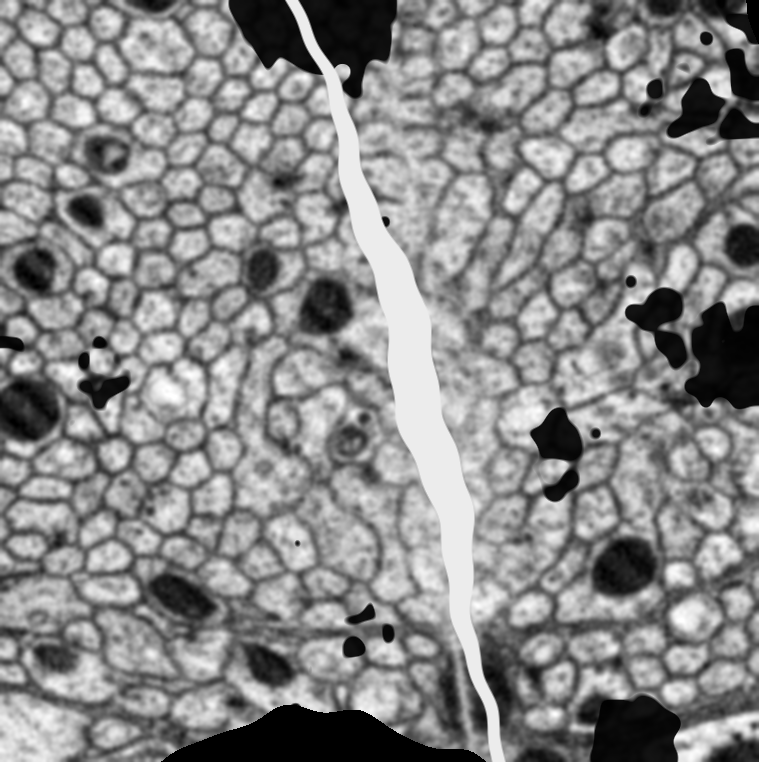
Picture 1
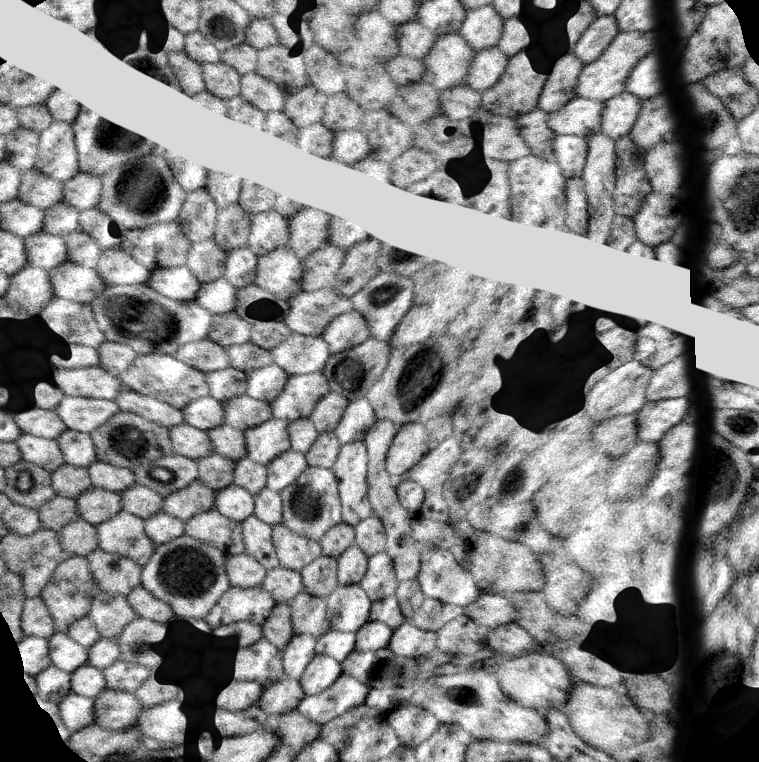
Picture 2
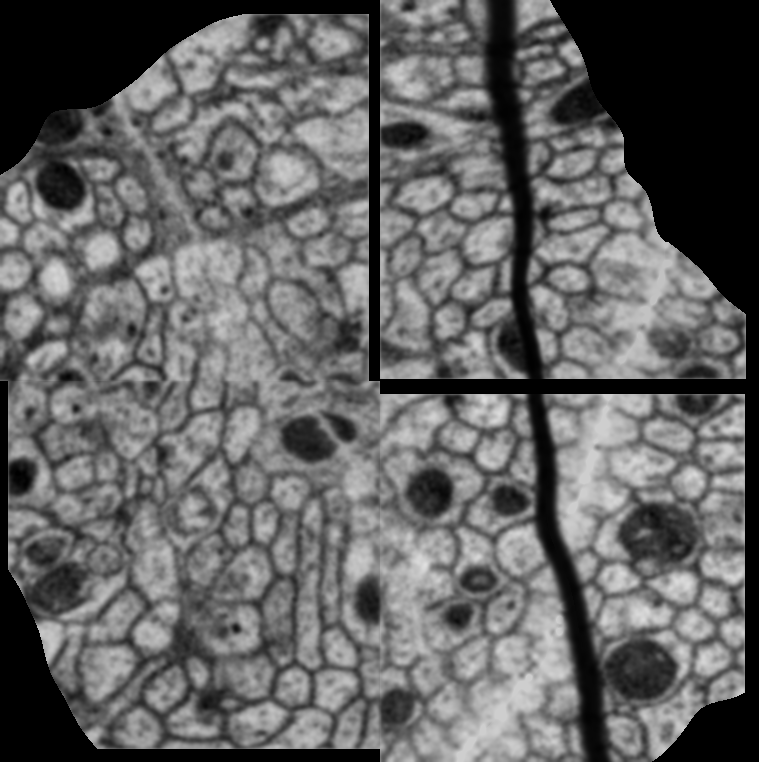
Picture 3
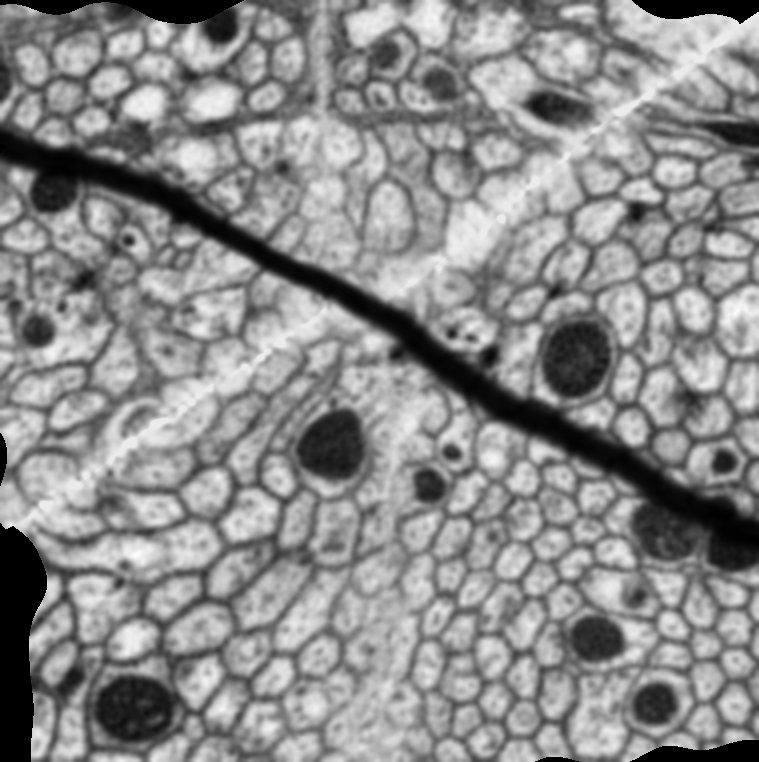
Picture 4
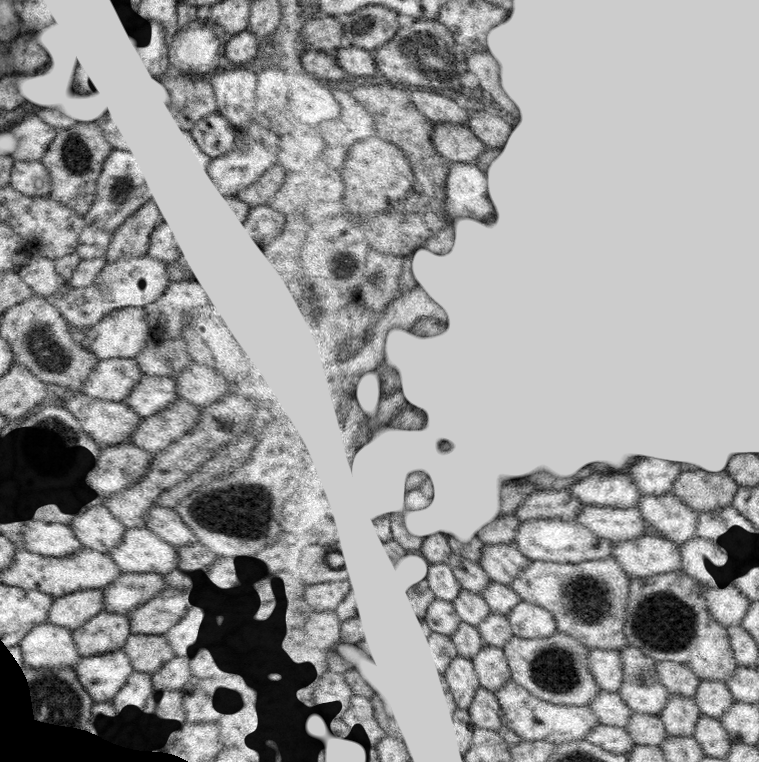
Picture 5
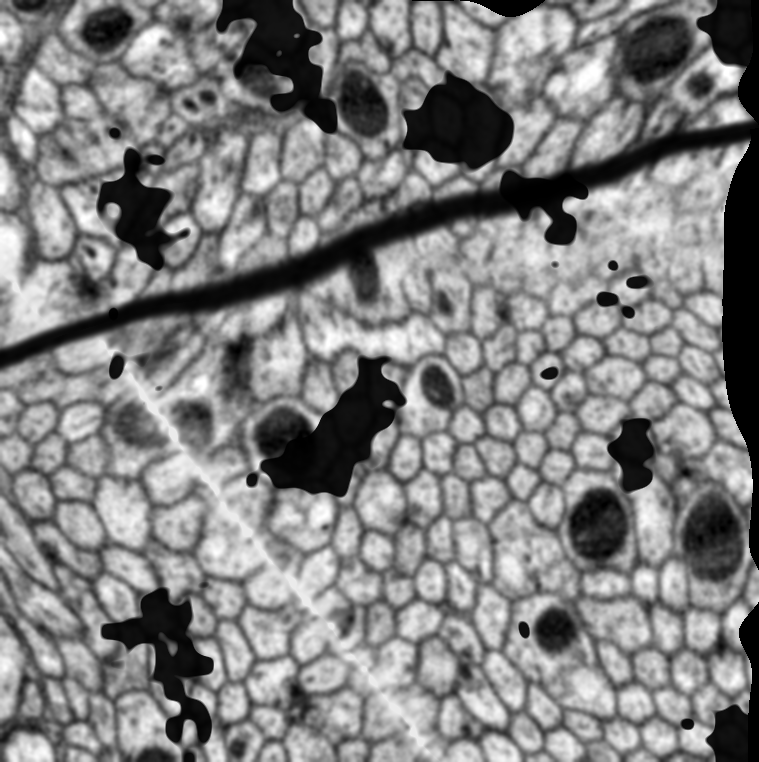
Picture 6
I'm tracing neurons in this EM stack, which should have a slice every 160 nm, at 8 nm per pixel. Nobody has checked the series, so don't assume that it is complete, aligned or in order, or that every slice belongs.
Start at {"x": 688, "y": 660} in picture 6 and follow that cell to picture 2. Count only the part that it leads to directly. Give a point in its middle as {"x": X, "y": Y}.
{"x": 24, "y": 221}

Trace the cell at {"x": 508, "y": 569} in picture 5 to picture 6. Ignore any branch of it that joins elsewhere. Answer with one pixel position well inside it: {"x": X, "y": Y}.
{"x": 490, "y": 497}

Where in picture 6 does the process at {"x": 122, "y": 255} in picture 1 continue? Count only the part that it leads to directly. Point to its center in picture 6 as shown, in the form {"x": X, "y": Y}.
{"x": 430, "y": 583}

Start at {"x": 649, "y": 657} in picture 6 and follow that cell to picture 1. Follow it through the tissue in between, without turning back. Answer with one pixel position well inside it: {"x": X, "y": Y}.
{"x": 53, "y": 69}

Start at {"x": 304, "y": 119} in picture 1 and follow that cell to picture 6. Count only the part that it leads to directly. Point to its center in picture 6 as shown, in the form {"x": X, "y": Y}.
{"x": 508, "y": 386}

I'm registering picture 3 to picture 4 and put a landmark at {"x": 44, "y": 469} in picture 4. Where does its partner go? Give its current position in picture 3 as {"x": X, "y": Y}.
{"x": 157, "y": 693}

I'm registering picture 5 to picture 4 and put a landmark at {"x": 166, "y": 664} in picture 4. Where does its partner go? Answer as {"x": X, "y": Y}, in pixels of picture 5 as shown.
{"x": 78, "y": 660}

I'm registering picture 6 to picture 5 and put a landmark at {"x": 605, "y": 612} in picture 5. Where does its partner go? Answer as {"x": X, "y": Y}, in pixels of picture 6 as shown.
{"x": 543, "y": 573}

